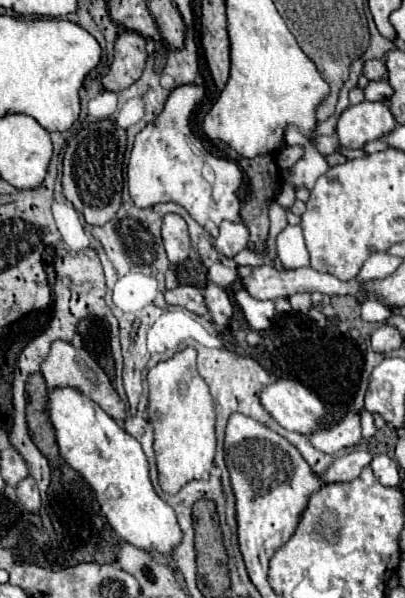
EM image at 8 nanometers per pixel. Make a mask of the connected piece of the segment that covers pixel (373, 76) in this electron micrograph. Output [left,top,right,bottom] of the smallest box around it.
[363,60,385,80]

